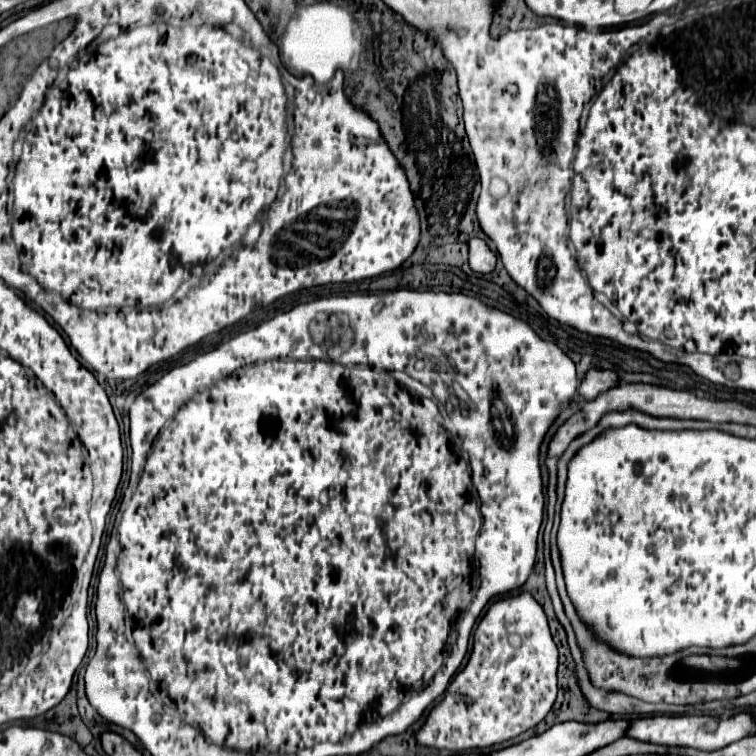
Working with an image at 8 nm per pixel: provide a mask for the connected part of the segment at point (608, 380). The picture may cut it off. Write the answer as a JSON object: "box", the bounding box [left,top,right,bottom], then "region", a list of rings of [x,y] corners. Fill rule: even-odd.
{"box":[578,368,620,402],"region":[[[590,368],[584,378],[580,380],[578,384],[578,398],[590,402],[594,398],[598,398],[598,394],[602,392],[608,392],[616,386],[620,386],[620,374],[616,370],[596,370],[596,368]]]}

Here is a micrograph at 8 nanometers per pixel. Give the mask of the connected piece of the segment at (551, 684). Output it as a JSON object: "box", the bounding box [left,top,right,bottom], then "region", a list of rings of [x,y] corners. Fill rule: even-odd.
{"box":[416,592,558,752],"region":[[[520,592],[496,600],[474,632],[474,646],[468,664],[446,688],[444,698],[430,710],[424,726],[416,732],[416,742],[428,748],[462,752],[470,748],[488,748],[534,728],[546,718],[556,700],[556,668],[558,648],[552,640],[548,618],[534,596],[530,592]]]}

